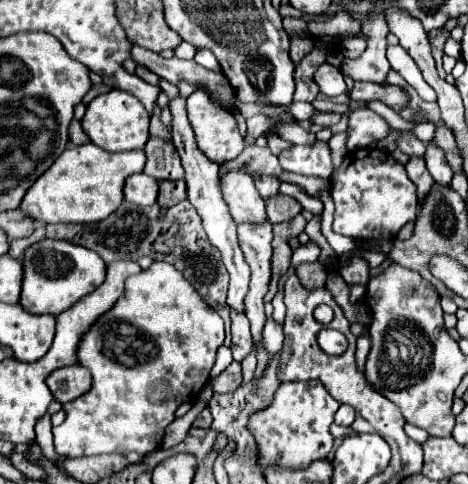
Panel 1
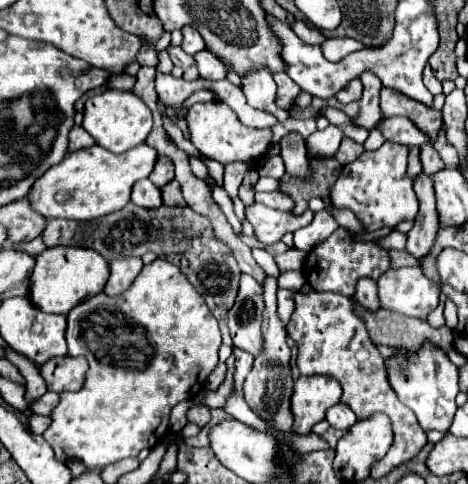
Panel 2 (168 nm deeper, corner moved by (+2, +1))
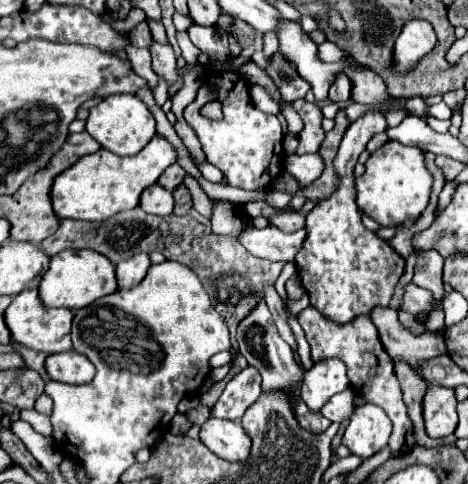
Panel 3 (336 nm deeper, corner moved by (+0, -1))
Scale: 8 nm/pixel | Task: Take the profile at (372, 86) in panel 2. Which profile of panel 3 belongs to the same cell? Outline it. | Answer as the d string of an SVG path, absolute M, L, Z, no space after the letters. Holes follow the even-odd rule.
M366 111L360 119L350 123L334 159L342 183L332 197L318 201L306 215L308 237L296 255L296 269L310 295L310 305L336 323L348 323L356 315L368 315L376 305L388 305L404 273L406 261L384 239L362 225L360 209L354 201L352 171L356 159L366 149L366 143L380 131L386 131L386 119L380 111Z

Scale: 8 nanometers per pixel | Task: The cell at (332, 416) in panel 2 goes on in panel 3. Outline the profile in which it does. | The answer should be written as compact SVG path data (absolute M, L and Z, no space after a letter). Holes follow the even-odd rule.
M346 389L342 393L336 393L336 397L332 397L328 401L328 405L324 405L324 409L320 413L326 419L330 419L332 423L342 423L342 421L350 419L354 409L356 409L356 405L354 405L354 391Z

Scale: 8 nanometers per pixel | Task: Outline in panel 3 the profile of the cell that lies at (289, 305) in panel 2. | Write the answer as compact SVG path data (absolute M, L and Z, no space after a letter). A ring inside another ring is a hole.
M294 275L294 277L290 277L286 281L286 295L288 295L290 301L298 301L304 293L306 293L306 289L304 289L304 285L302 285L298 275Z

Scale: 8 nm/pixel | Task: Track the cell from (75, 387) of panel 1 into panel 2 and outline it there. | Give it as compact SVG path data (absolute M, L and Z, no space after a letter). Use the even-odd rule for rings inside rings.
M54 357L40 367L40 375L44 377L48 391L78 391L84 383L88 371L88 363L82 357Z

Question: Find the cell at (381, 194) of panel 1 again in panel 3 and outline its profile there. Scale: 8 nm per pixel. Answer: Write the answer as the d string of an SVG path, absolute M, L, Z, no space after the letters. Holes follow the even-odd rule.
M386 141L368 157L364 167L366 171L356 177L356 203L360 211L376 223L382 227L398 227L402 221L414 219L426 209L432 175L424 167L422 149L408 147L398 141Z

